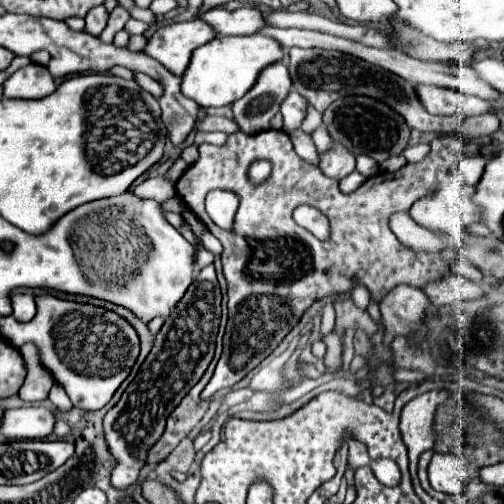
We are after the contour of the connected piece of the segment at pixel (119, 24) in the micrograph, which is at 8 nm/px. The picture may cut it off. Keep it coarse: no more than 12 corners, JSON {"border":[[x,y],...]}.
{"border":[[123,7],[109,15],[103,43],[113,43],[115,33],[125,27],[131,15]]}

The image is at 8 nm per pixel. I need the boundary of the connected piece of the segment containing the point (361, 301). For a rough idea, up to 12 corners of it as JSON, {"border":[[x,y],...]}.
{"border":[[355,283],[351,297],[361,309],[369,305],[369,291]]}

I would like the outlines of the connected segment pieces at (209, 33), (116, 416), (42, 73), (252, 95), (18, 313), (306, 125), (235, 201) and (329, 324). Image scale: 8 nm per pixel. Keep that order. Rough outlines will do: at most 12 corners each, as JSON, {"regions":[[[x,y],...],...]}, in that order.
{"regions":[[[203,19],[155,31],[145,53],[183,75],[217,31]],[[199,271],[105,415],[115,489],[215,353],[221,291]],[[43,65],[17,69],[3,81],[7,99],[43,99],[55,81]],[[285,63],[267,67],[259,83],[233,103],[243,133],[269,129],[291,91]],[[27,293],[11,297],[13,317],[31,321],[37,313],[35,297]],[[308,104],[301,129],[308,133],[322,124],[322,114]],[[215,189],[205,199],[209,217],[233,229],[239,197]],[[335,305],[323,307],[321,333],[327,335],[335,325]]]}

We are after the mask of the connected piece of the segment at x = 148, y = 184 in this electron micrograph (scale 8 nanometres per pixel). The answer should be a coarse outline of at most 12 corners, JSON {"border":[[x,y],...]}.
{"border":[[165,177],[141,181],[135,191],[141,199],[163,203],[175,197],[175,181]]}

